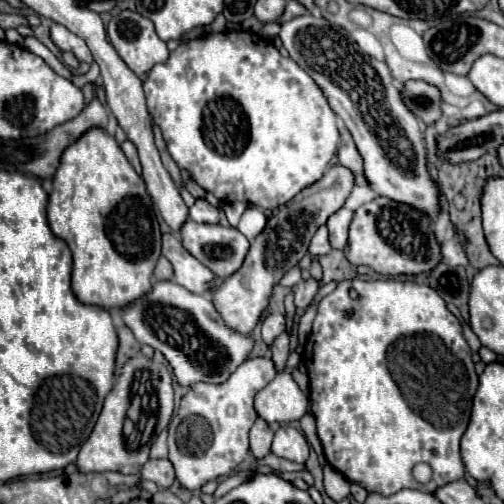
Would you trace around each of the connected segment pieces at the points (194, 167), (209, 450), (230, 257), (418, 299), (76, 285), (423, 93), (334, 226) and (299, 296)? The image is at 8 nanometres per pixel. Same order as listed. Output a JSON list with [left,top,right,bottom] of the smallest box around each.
[[143,31,337,209],[169,357,277,491],[179,219,249,277],[303,279,479,497],[47,127,161,309],[417,81,441,125],[327,207,353,249],[293,277,319,307]]

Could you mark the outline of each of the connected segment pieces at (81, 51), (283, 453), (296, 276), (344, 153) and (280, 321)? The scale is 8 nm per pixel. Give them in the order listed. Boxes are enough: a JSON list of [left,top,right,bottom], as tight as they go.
[[51,25,93,63],[271,427,309,463],[279,265,301,287],[337,129,367,185],[261,313,285,345]]

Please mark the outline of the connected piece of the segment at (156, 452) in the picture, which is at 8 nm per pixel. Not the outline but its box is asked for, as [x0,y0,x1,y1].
[151,431,167,459]

